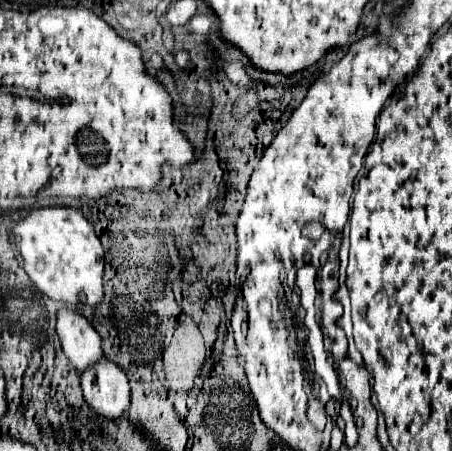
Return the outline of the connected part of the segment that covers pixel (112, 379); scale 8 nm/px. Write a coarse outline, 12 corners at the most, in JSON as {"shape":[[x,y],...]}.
{"shape":[[113,360],[81,372],[89,406],[117,420],[129,410],[127,372]]}

